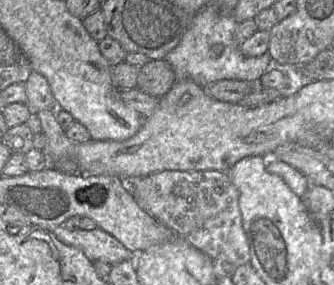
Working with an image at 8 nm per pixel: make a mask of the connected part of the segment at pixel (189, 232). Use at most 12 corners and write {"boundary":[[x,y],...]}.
{"boundary":[[227,172],[129,184],[140,208],[216,264],[250,262]]}

